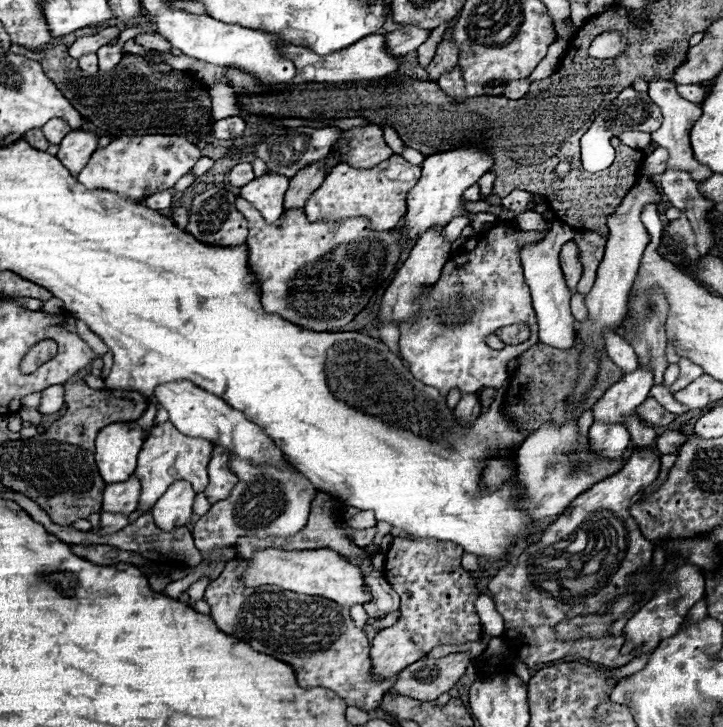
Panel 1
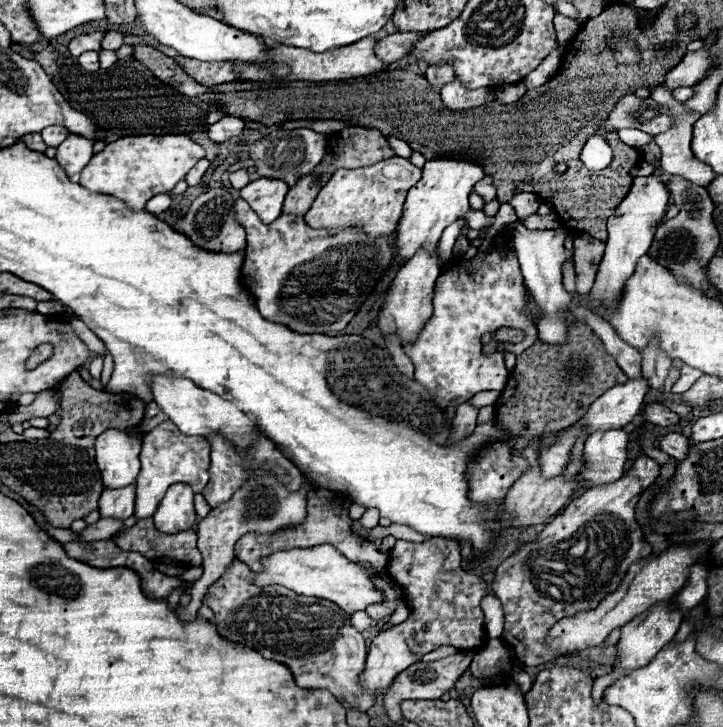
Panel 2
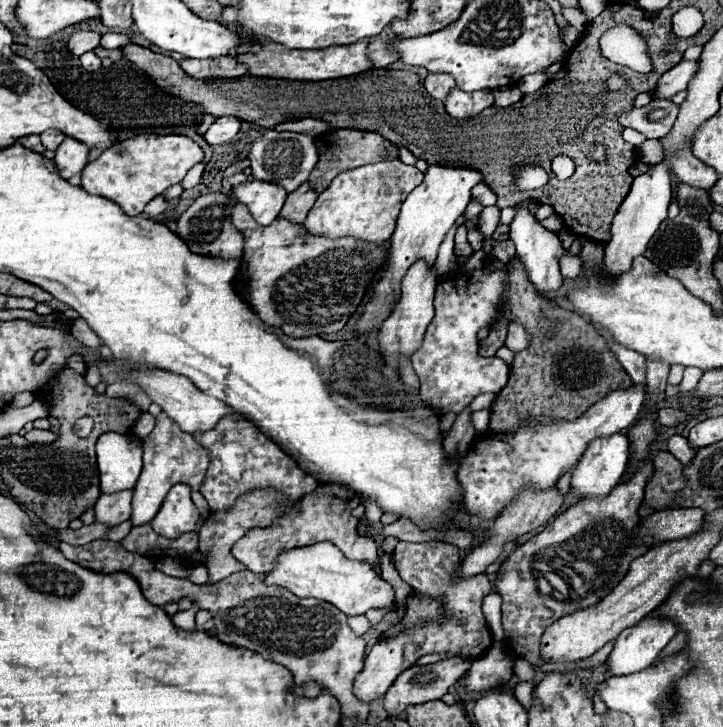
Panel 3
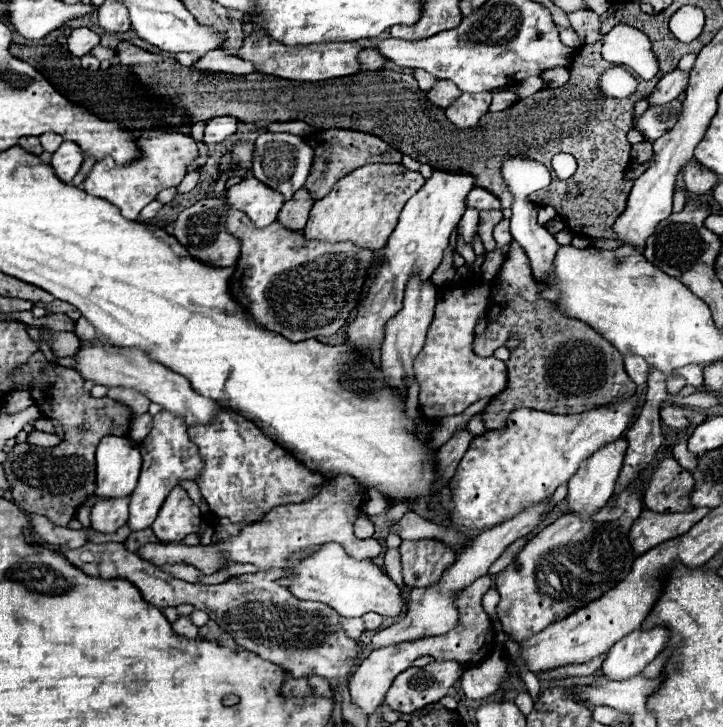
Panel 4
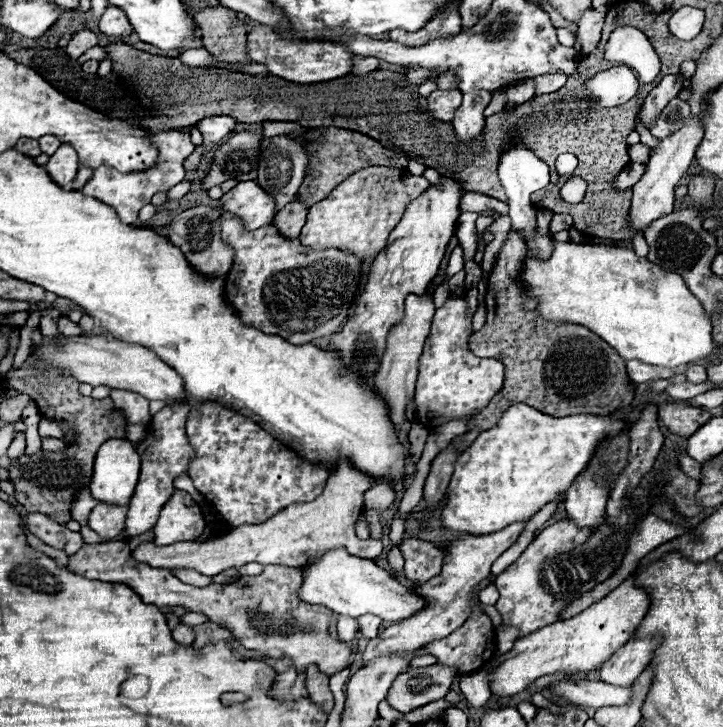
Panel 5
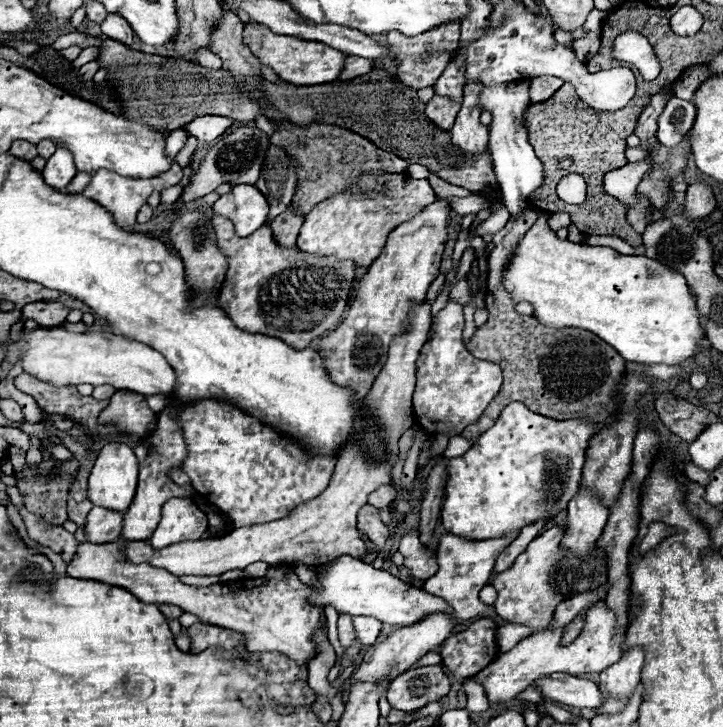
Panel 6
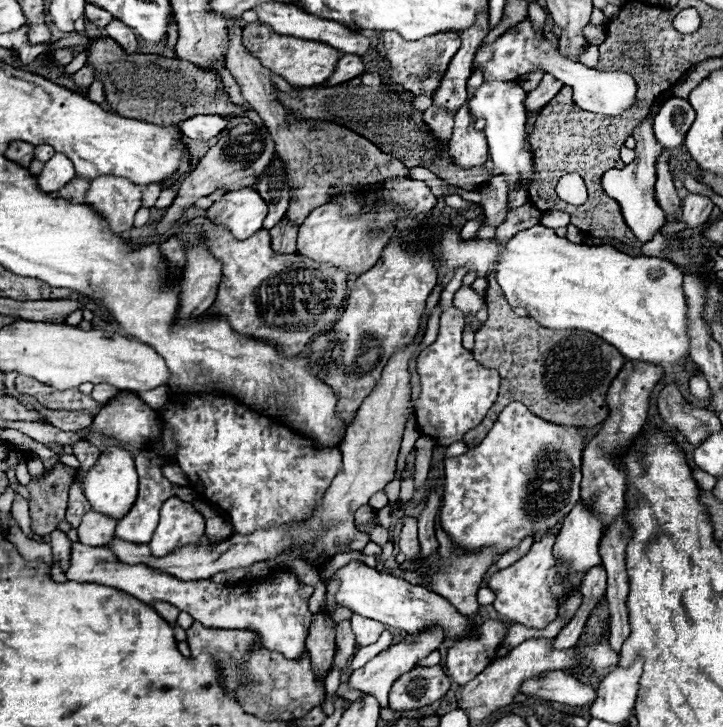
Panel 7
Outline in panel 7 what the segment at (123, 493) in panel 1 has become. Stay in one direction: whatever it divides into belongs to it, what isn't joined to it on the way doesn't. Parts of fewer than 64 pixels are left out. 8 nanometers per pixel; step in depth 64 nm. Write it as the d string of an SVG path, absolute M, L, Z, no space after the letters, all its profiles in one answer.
M90 510L82 518L82 524L78 526L80 542L88 544L88 546L106 546L116 536L116 524L118 524L118 520L102 514L102 512Z

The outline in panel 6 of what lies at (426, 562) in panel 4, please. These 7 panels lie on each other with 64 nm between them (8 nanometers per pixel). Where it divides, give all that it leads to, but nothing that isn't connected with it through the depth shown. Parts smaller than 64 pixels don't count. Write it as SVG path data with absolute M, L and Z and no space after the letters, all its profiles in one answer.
M412 530L402 536L398 552L404 554L404 566L410 570L410 576L416 580L428 580L438 572L438 558L432 550L424 548L418 540L418 532Z

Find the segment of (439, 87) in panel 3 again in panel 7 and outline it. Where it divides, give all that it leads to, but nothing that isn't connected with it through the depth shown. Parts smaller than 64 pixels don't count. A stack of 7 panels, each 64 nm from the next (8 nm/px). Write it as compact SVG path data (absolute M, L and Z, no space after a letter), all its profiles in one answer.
M430 106L424 112L424 122L434 130L438 138L442 138L442 144L448 144L452 136L452 126L454 126L454 114L448 112L446 108L440 106Z

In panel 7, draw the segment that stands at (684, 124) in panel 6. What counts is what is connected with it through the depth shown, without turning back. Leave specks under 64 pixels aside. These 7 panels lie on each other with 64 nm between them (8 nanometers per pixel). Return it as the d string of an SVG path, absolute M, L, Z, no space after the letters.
M670 98L654 118L654 134L664 148L684 144L684 136L694 122L694 108L688 100Z

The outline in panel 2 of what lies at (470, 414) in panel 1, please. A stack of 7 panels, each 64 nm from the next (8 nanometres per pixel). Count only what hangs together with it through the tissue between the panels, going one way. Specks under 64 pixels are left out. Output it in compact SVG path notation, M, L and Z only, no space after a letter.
M468 400L468 402L462 402L462 404L456 408L456 414L454 414L450 438L458 440L458 438L466 438L466 434L474 432L476 418L478 418L478 408L474 408L474 406L470 404L470 400Z

